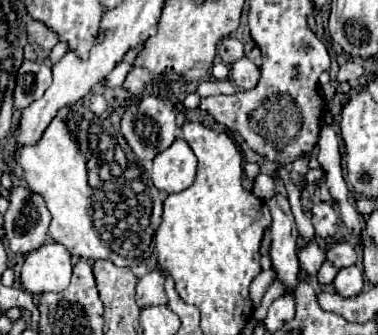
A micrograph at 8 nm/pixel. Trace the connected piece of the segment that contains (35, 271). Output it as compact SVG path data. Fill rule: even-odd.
M53 242L25 256L21 284L31 294L61 292L71 280L71 254L65 246Z

